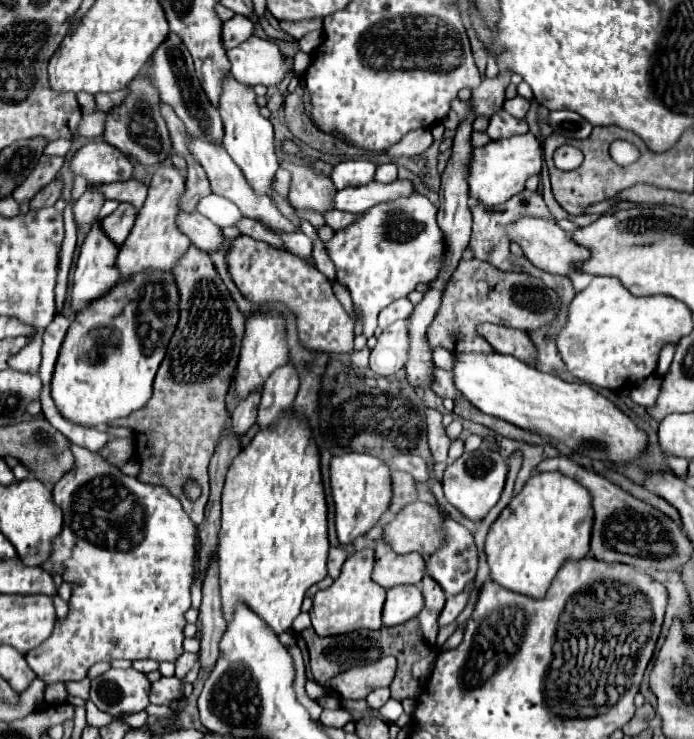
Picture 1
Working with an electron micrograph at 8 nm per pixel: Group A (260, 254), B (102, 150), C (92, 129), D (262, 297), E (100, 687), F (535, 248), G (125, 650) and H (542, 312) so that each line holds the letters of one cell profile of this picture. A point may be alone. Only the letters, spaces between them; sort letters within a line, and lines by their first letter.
A D
B
C
E
F
G
H

